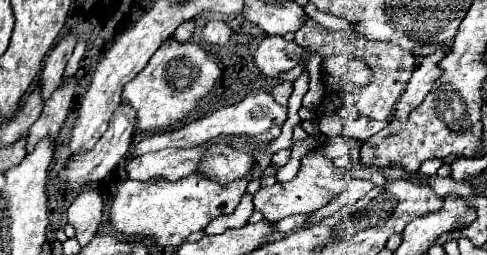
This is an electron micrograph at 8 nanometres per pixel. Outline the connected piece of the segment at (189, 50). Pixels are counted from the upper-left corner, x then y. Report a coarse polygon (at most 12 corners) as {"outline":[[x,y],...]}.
{"outline":[[169,38],[125,86],[137,130],[169,128],[221,70]]}

